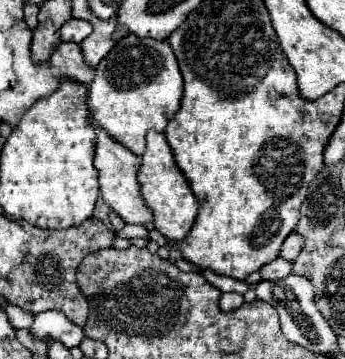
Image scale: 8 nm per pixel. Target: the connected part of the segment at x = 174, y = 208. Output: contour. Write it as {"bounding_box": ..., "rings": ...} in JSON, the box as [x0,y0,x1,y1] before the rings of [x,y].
{"bounding_box":[138,130,198,242],"rings":[[[150,130],[148,132],[148,146],[142,156],[142,166],[138,170],[138,184],[140,184],[140,194],[146,200],[146,206],[152,210],[152,222],[154,228],[168,240],[180,242],[184,236],[190,232],[196,214],[198,214],[198,200],[194,198],[186,178],[174,164],[172,150],[164,138],[162,132]]]}

